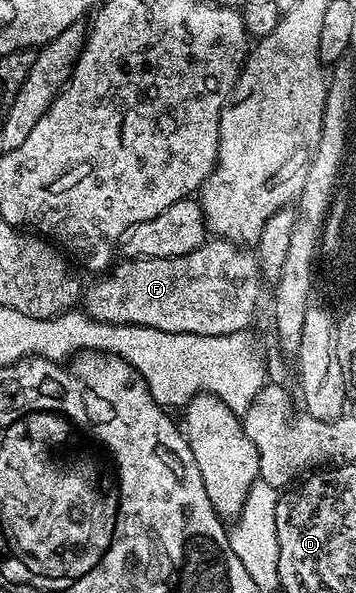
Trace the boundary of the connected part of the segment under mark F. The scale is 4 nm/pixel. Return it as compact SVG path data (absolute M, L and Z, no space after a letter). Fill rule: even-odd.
M223 239L205 240L200 248L186 255L166 259L124 259L121 262L104 275L109 277L83 290L83 312L95 321L141 325L167 333L231 337L243 334L244 328L255 319L266 286L265 278L260 276L260 263L255 252Z

